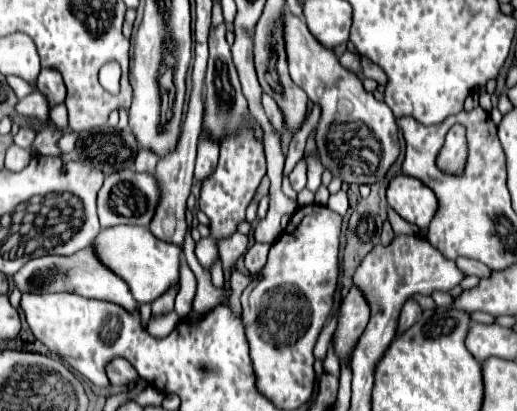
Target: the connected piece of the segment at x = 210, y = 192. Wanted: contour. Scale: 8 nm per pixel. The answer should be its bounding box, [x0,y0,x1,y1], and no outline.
[195,126,265,270]

